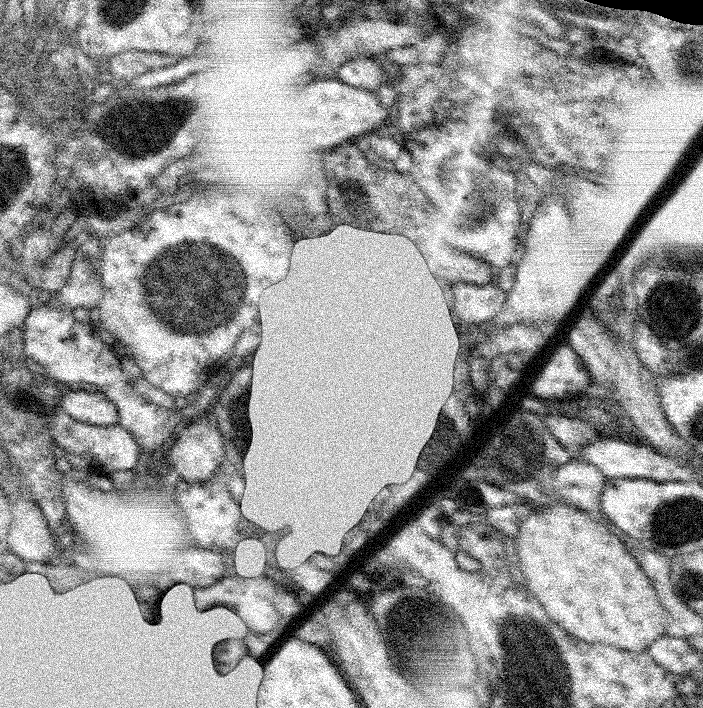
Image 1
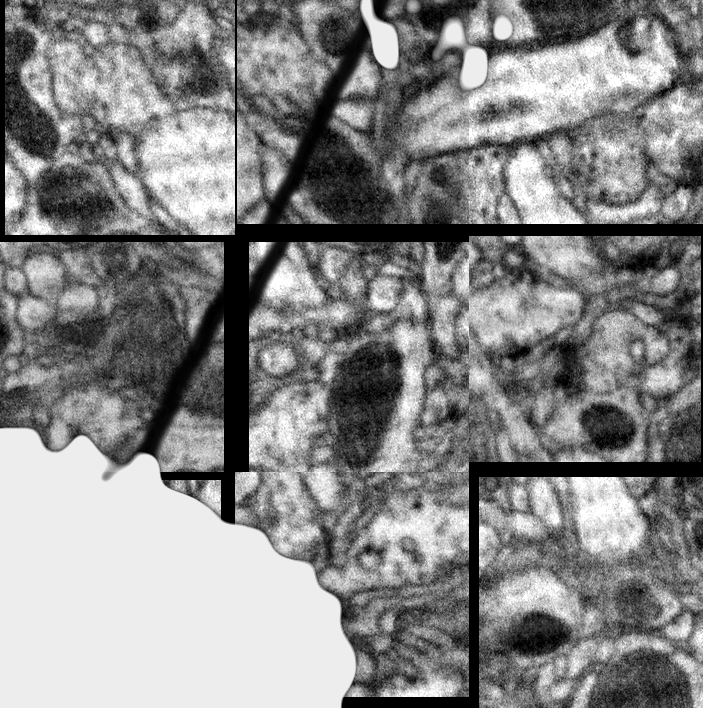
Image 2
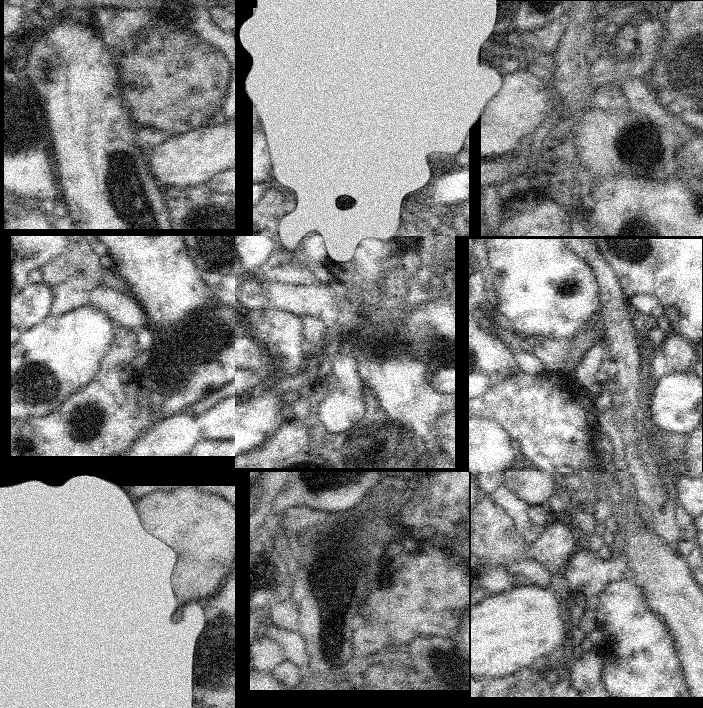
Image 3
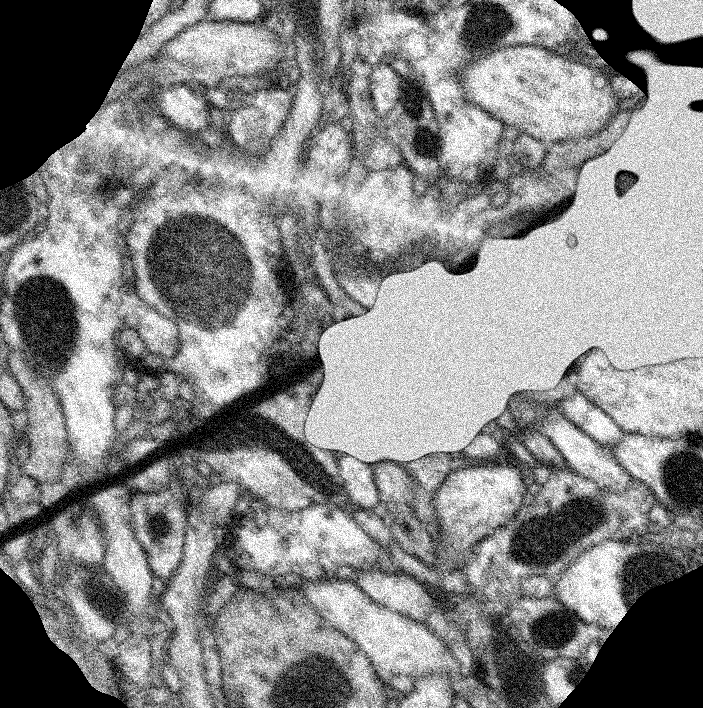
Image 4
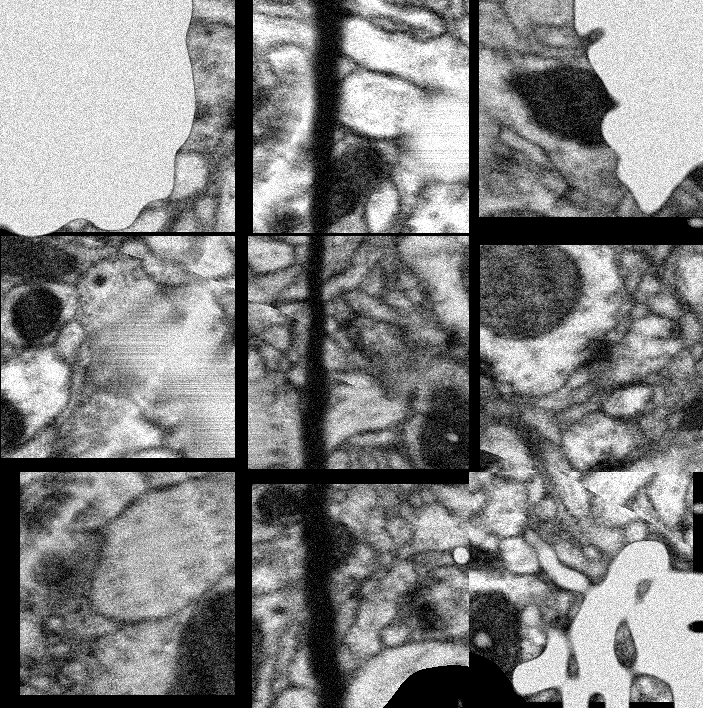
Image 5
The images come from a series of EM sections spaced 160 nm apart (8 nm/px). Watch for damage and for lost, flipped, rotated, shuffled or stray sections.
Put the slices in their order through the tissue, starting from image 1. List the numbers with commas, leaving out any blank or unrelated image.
1, 5, 4, 3, 2

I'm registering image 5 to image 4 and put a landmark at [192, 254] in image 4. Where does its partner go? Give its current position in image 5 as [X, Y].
[548, 294]

